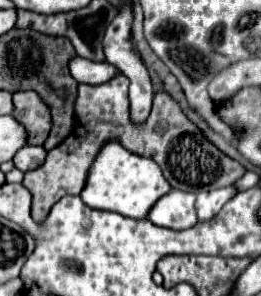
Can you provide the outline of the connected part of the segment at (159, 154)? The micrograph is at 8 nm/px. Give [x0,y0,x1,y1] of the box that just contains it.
[22,73,244,221]

